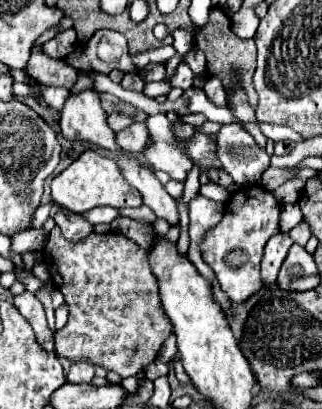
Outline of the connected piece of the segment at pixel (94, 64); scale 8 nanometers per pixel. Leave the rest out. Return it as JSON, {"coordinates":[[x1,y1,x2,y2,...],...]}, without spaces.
{"coordinates":[[97,30,93,34,93,38,87,44,77,46,75,52,65,58,65,62,71,64,73,68,77,68,79,72,101,72,101,74,109,74,115,68,121,70,121,72,135,72,135,70,145,68,151,62,165,64,175,54,177,54,177,50,173,46,161,46,157,50,149,50,149,52,143,52,143,54,137,54,137,56,129,56,129,52,127,52,127,40,125,40,123,34,119,34,115,30]]}

